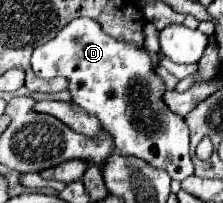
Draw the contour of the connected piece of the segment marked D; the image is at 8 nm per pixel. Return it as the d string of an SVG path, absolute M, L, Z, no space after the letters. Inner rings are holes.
M76 18L68 22L50 42L38 46L32 52L32 70L40 78L54 78L54 76L66 76L70 80L68 90L72 92L72 102L76 102L80 108L84 108L88 114L96 114L100 124L114 136L116 150L124 156L138 156L146 162L150 162L156 168L162 168L170 174L172 180L182 182L182 178L188 178L194 174L194 164L190 160L188 144L188 126L184 124L182 116L172 114L166 104L162 102L164 84L152 70L150 56L126 42L114 40L112 36L104 34L100 24L92 18Z

